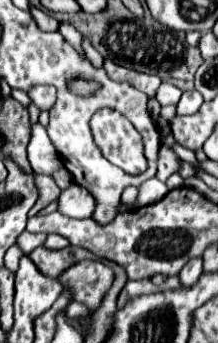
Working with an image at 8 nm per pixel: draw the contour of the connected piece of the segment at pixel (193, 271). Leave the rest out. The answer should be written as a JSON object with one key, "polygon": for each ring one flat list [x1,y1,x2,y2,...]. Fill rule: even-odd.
{"polygon":[[190,259,190,261,182,267,178,279,180,279,182,287,192,287,194,283,198,283,200,275,202,275,202,259]]}

